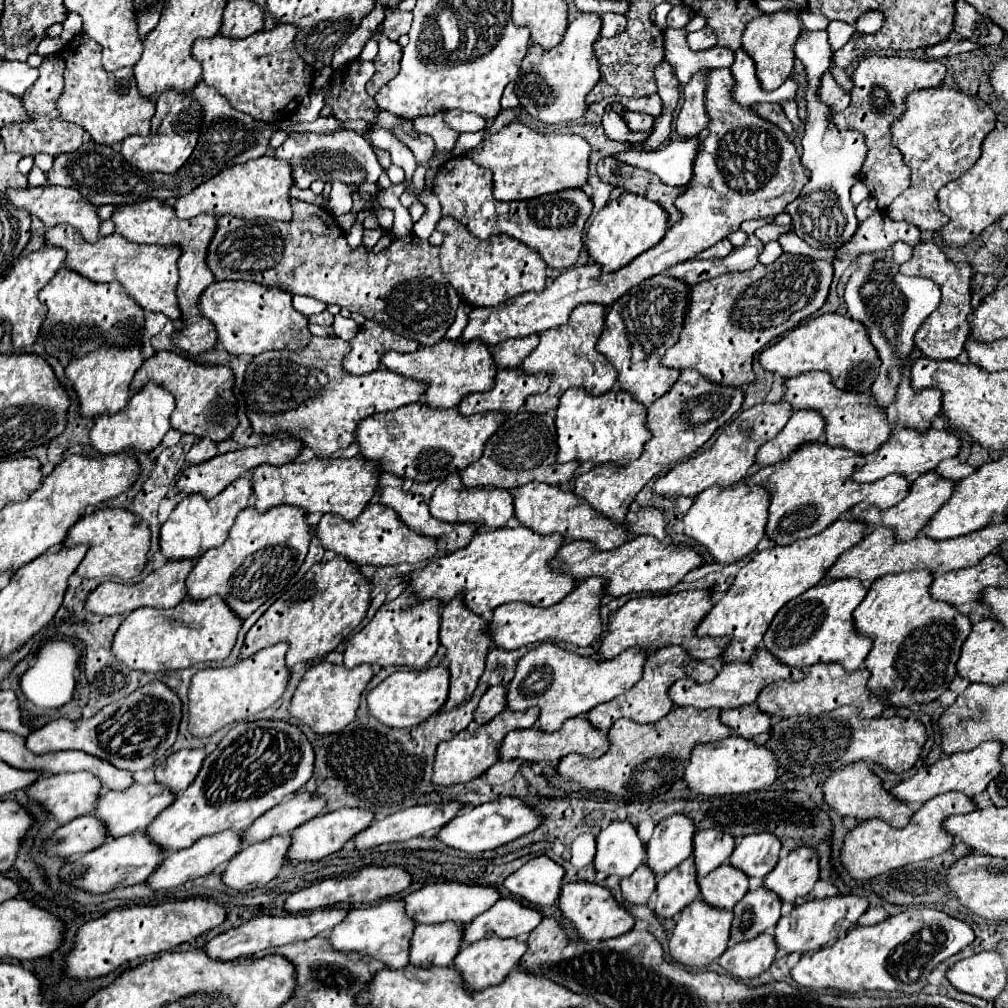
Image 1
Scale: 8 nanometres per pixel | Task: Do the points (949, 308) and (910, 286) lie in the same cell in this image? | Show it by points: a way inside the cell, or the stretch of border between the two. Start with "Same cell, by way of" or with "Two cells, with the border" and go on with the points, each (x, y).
Two cells, with the border (899, 271), (905, 276), (928, 278), (940, 287), (941, 303), (939, 309), (936, 309), (936, 312), (933, 312), (928, 319)

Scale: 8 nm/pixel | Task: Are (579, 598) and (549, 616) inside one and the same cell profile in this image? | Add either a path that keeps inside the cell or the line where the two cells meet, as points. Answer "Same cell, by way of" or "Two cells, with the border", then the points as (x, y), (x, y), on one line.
Same cell, by way of (566, 601), (560, 607), (549, 614)

